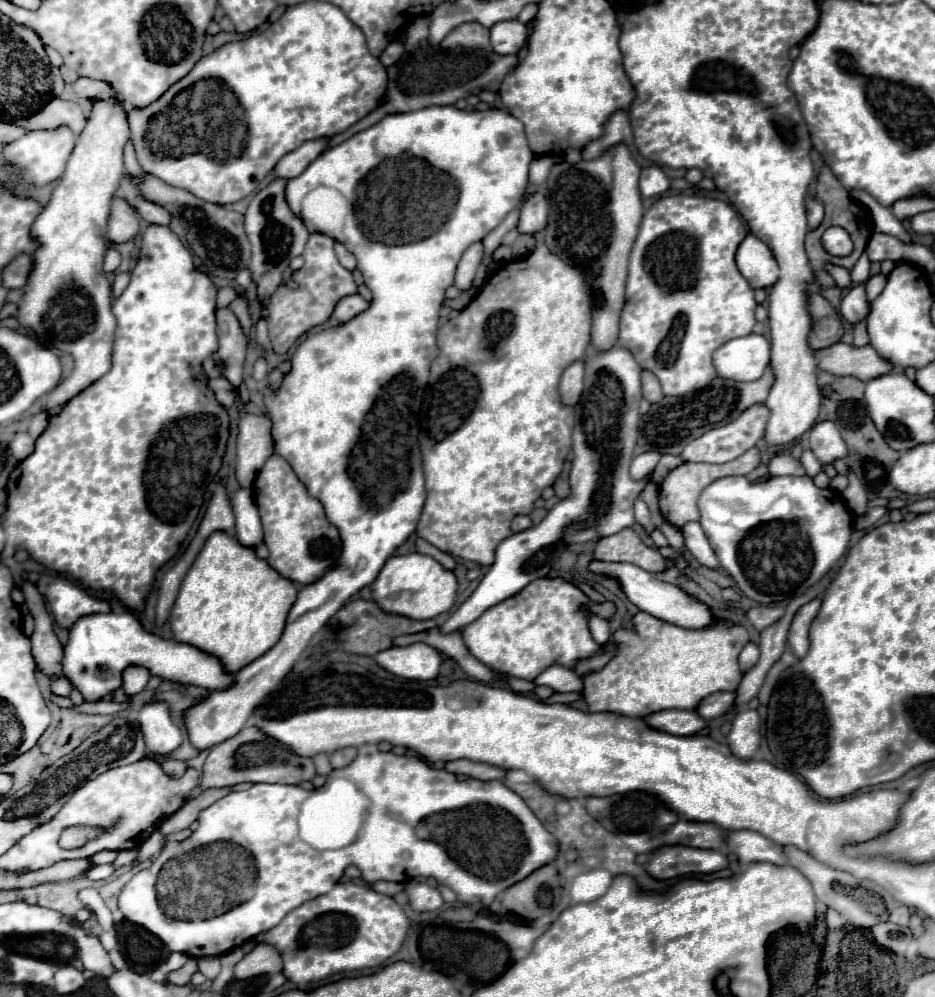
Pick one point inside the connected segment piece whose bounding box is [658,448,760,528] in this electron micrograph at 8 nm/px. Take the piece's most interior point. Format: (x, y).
(679, 492)

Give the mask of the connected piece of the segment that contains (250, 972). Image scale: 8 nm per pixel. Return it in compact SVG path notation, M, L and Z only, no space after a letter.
M262 942L236 964L234 978L246 980L258 974L272 974L272 972L282 972L282 956L274 946Z

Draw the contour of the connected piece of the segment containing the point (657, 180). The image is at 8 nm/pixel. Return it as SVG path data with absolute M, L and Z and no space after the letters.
M656 166L642 168L640 174L640 192L642 196L656 196L670 188L670 178Z

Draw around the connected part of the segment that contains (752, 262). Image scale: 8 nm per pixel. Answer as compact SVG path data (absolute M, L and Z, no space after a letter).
M748 234L736 250L736 266L752 288L768 288L778 280L778 264L772 250L754 234Z

